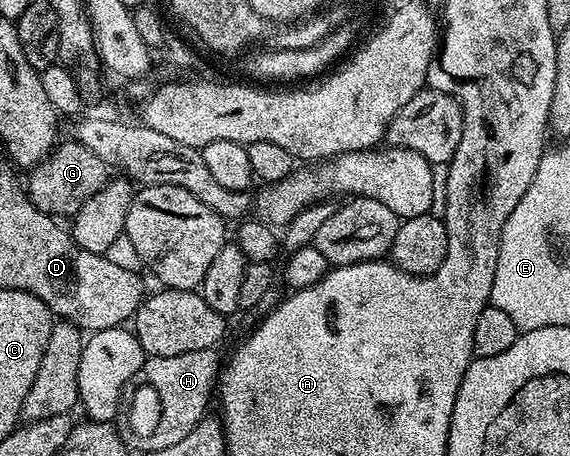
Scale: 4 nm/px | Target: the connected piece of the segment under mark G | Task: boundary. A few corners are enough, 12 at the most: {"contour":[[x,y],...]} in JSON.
{"contour":[[58,142],[28,172],[43,213],[72,217],[110,168],[87,145]]}

